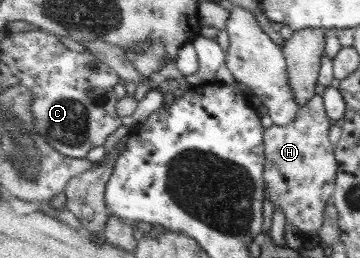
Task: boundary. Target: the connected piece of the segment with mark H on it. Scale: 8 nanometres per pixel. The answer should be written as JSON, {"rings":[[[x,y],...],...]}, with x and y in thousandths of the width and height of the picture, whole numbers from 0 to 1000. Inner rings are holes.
{"rings":[[[878,368],[833,419],[822,457],[794,488],[756,484],[731,523],[739,605],[731,686],[744,705],[744,775],[778,806],[794,868],[828,891],[842,930],[883,899],[900,868],[900,806],[931,744],[942,636],[928,620],[928,566],[911,550],[917,465],[894,372]]]}

